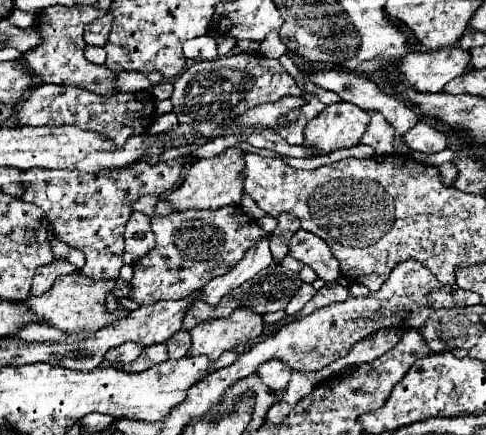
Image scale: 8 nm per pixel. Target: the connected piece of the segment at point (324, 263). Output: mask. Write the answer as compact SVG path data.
M296 231L296 235L290 239L288 255L296 261L310 265L316 271L316 275L326 283L336 281L340 277L338 259L332 255L330 247L320 237L314 237L314 233L310 231Z

